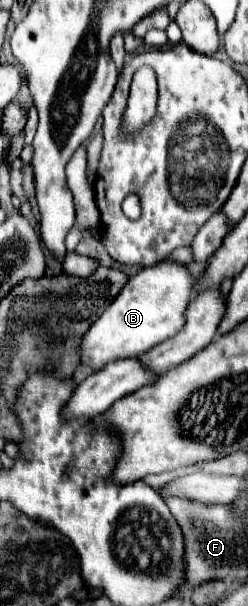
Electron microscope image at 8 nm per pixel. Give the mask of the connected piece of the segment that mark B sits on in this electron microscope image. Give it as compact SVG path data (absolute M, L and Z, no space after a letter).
M161 261L153 267L145 267L137 275L129 277L121 293L113 299L113 305L101 313L101 317L81 335L79 361L93 371L103 369L107 363L137 357L149 351L153 345L175 335L183 325L183 311L193 295L193 277L183 265Z

